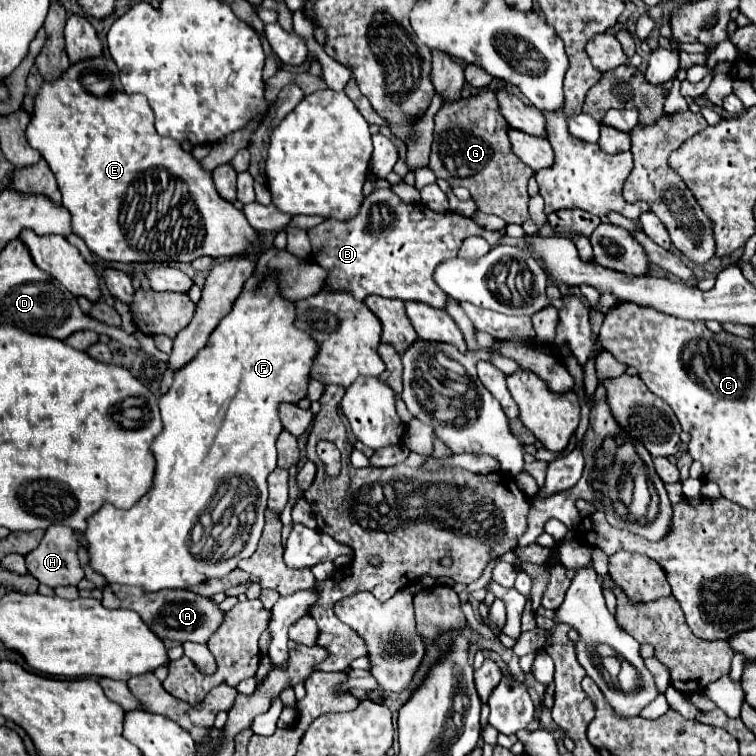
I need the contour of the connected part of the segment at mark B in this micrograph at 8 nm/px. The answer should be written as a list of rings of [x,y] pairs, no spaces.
[[[378,189],[368,199],[364,199],[358,215],[350,221],[338,221],[328,219],[312,229],[308,229],[308,237],[312,241],[312,259],[330,271],[330,277],[324,285],[324,289],[332,291],[350,291],[356,301],[364,301],[368,295],[380,295],[400,301],[420,301],[434,309],[446,309],[448,295],[436,285],[434,281],[434,269],[458,255],[458,249],[462,241],[470,235],[484,237],[492,247],[496,247],[502,239],[502,233],[486,231],[476,225],[476,221],[462,217],[458,213],[436,213],[428,209],[426,205],[408,205],[400,201],[398,195],[394,195],[390,189]]]

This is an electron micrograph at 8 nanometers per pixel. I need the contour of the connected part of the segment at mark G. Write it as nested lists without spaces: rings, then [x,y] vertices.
[[[480,89],[470,99],[460,101],[444,101],[440,111],[434,117],[434,143],[430,153],[430,169],[436,173],[438,179],[444,179],[450,183],[450,187],[466,187],[472,195],[472,199],[478,203],[478,209],[482,213],[492,213],[502,217],[506,223],[522,225],[530,219],[528,215],[528,179],[534,175],[532,169],[528,169],[512,151],[508,131],[510,125],[500,113],[500,103],[496,99],[496,93],[490,89]]]

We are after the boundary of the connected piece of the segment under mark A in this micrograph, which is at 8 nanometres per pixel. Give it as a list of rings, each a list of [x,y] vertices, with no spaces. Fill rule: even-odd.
[[[106,585],[104,587],[104,599],[102,605],[108,609],[130,609],[136,611],[142,621],[160,637],[160,639],[172,639],[178,643],[194,641],[194,643],[206,643],[208,637],[220,627],[224,621],[224,613],[218,609],[216,603],[212,603],[208,597],[196,595],[186,589],[176,591],[156,591],[148,593],[142,587],[128,587],[128,585]]]

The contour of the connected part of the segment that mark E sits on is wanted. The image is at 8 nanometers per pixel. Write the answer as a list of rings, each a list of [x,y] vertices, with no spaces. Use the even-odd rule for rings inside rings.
[[[88,59],[88,61],[80,61],[76,65],[72,65],[58,81],[54,83],[44,83],[36,103],[34,103],[34,115],[32,121],[28,125],[28,143],[32,149],[40,151],[40,155],[46,159],[46,163],[50,165],[56,181],[58,181],[58,189],[62,193],[62,207],[68,209],[68,213],[72,215],[72,233],[78,235],[80,239],[84,239],[84,243],[88,245],[88,249],[104,259],[104,261],[116,261],[116,263],[168,263],[168,261],[182,261],[182,263],[192,263],[196,257],[212,257],[212,259],[232,259],[232,257],[240,257],[244,253],[248,253],[252,247],[258,247],[258,233],[248,225],[246,217],[242,211],[238,211],[232,203],[224,201],[222,197],[218,197],[216,189],[214,189],[214,181],[212,181],[212,171],[202,169],[202,165],[190,155],[186,153],[178,141],[174,139],[166,139],[160,137],[154,129],[154,117],[152,117],[152,109],[146,101],[144,95],[128,95],[122,91],[120,79],[118,79],[118,67],[112,59]],[[154,171],[166,171],[170,185],[162,191],[158,189],[158,181],[154,187]]]

